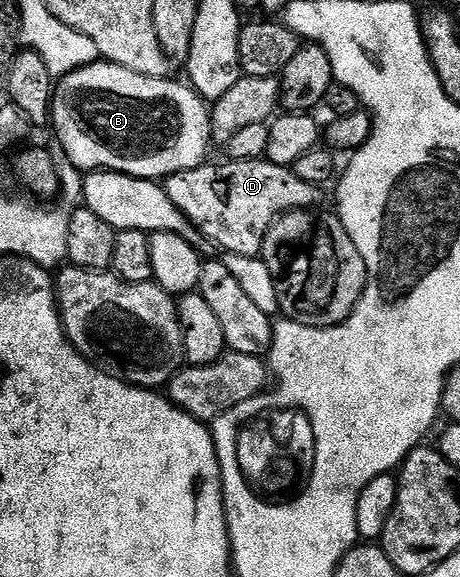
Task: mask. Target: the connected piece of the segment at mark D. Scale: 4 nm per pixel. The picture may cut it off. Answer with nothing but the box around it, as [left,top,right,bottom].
[164,159,319,257]

